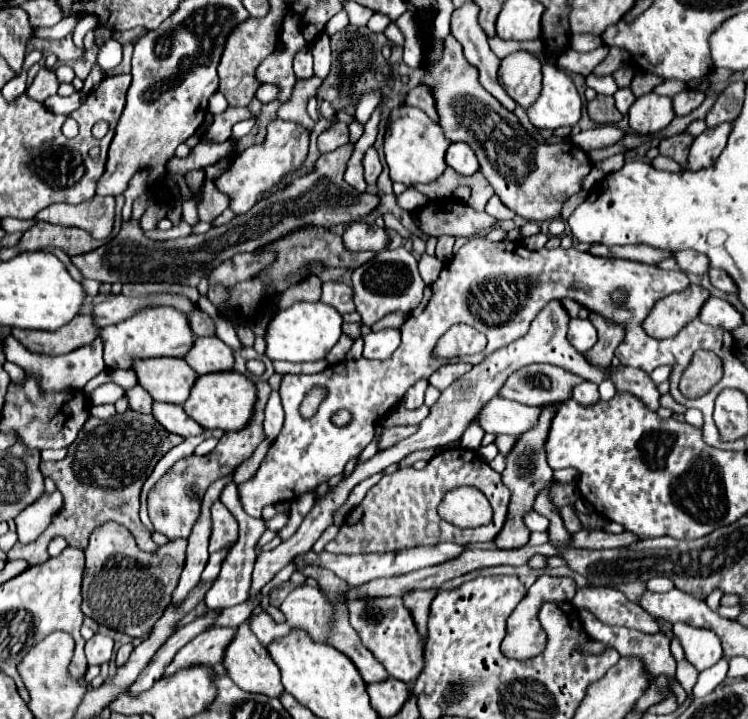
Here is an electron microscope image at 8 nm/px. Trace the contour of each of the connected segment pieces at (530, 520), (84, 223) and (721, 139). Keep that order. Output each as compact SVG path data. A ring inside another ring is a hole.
M533 511L533 513L529 513L529 515L525 517L525 525L527 525L531 531L547 531L547 529L549 529L547 517L539 515L537 511Z
M97 195L91 201L85 201L79 205L55 203L43 209L41 213L37 213L35 219L51 225L83 227L95 239L105 239L113 229L113 215L115 215L115 199Z
M719 123L711 129L705 129L699 137L695 137L689 153L689 163L685 169L697 171L713 165L721 151L727 145L727 137L731 133L731 123Z

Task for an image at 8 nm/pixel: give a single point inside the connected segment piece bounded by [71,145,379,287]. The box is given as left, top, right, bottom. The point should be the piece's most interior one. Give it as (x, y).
(323, 198)

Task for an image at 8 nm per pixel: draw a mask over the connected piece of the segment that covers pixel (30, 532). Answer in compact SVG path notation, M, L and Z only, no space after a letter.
M55 489L51 495L41 495L15 517L15 527L21 543L33 543L51 523L55 513L63 509L63 495Z

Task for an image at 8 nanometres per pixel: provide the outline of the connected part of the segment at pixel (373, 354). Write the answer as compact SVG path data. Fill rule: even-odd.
M383 329L383 331L371 331L369 335L363 337L365 347L363 347L363 357L365 359L387 359L399 345L399 329Z

